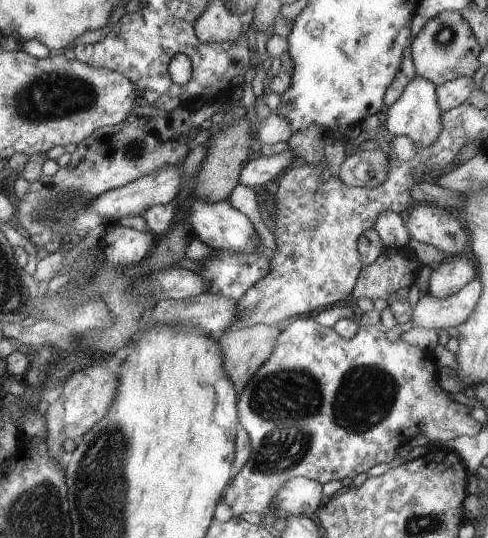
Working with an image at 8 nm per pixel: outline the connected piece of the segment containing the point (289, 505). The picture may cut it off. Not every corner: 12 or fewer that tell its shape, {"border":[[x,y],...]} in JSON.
{"border":[[295,477],[277,492],[272,511],[313,516],[322,485]]}

